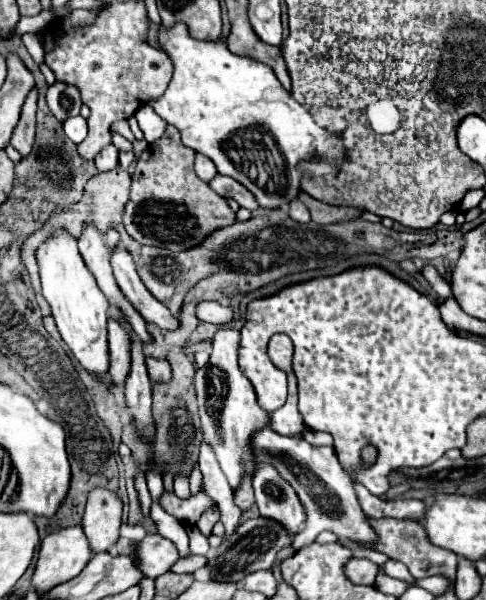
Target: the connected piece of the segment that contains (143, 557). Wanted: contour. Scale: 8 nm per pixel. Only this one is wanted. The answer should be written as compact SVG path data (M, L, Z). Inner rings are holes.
M147 534L135 546L135 560L143 574L157 578L171 570L171 566L179 560L179 552L171 540L165 540L159 534Z

